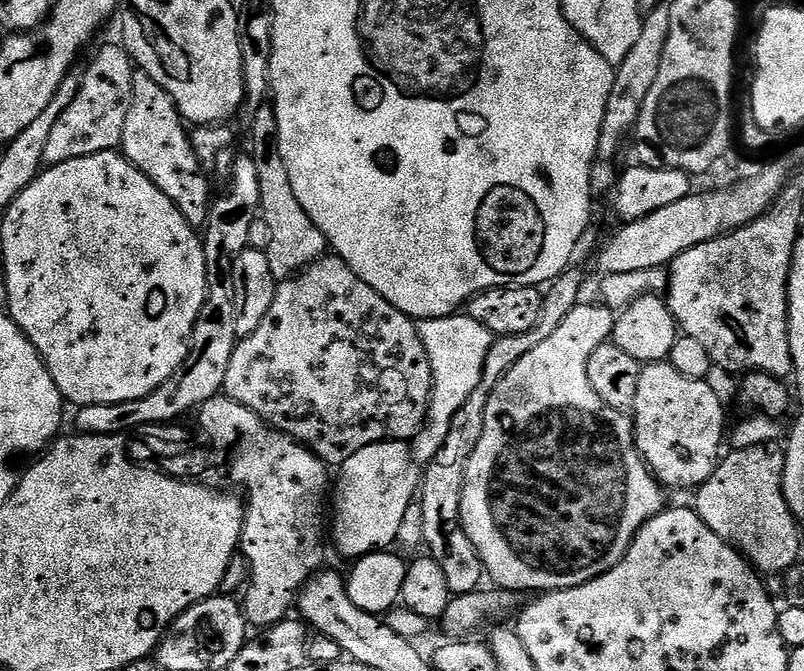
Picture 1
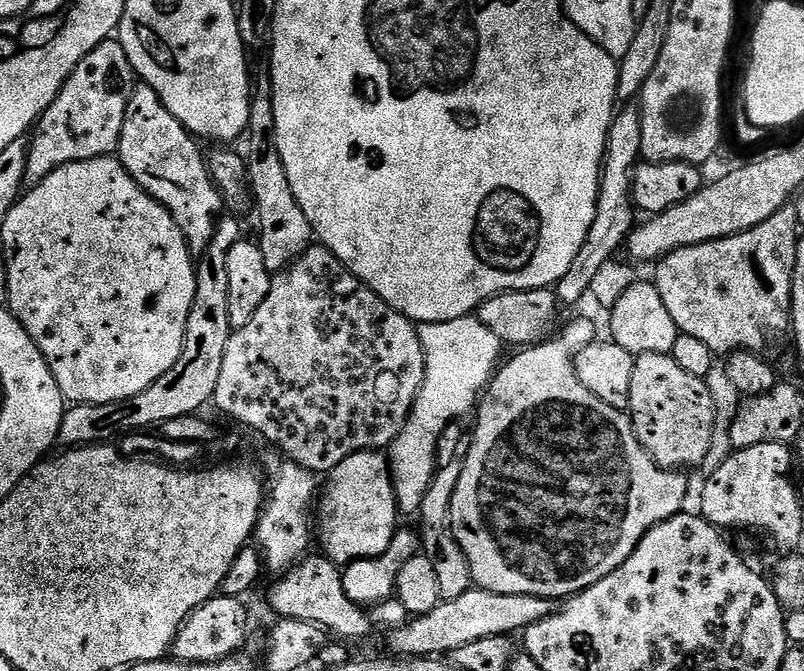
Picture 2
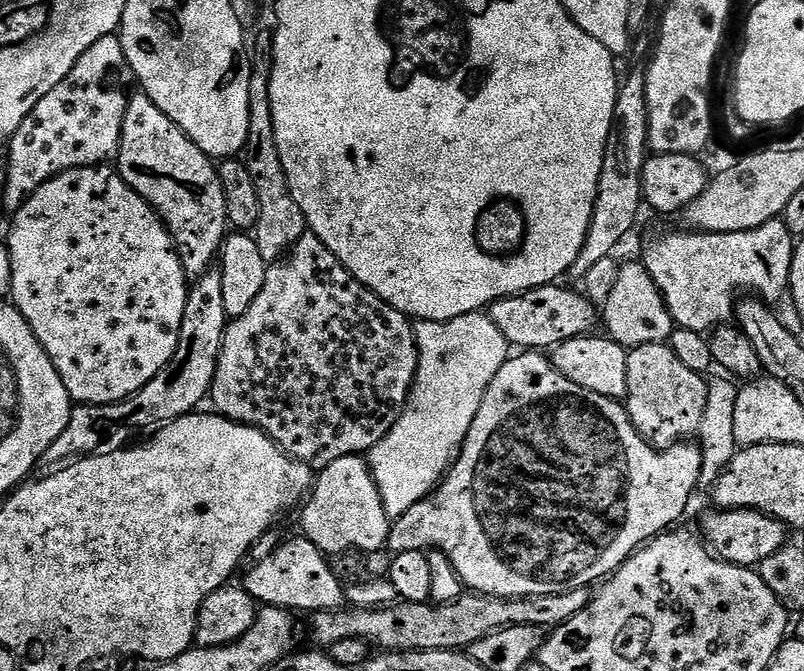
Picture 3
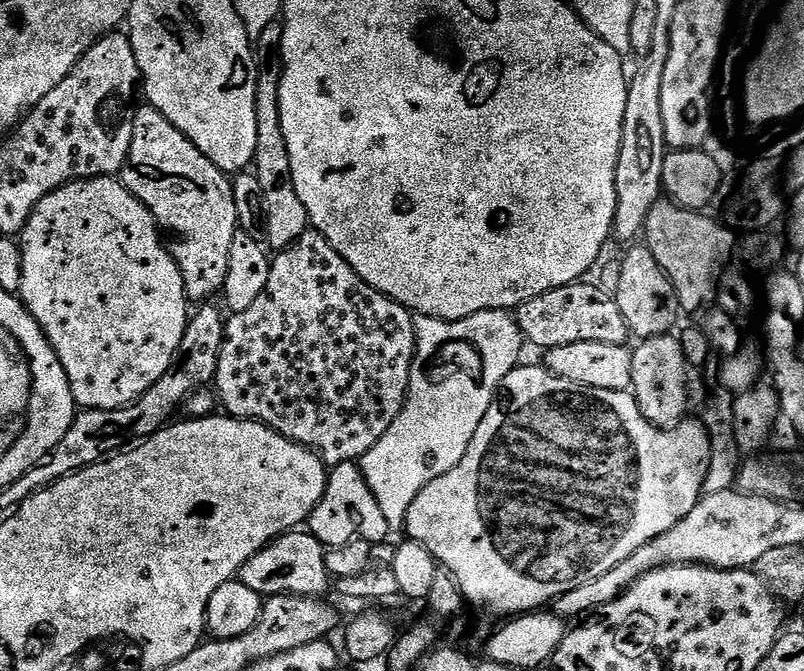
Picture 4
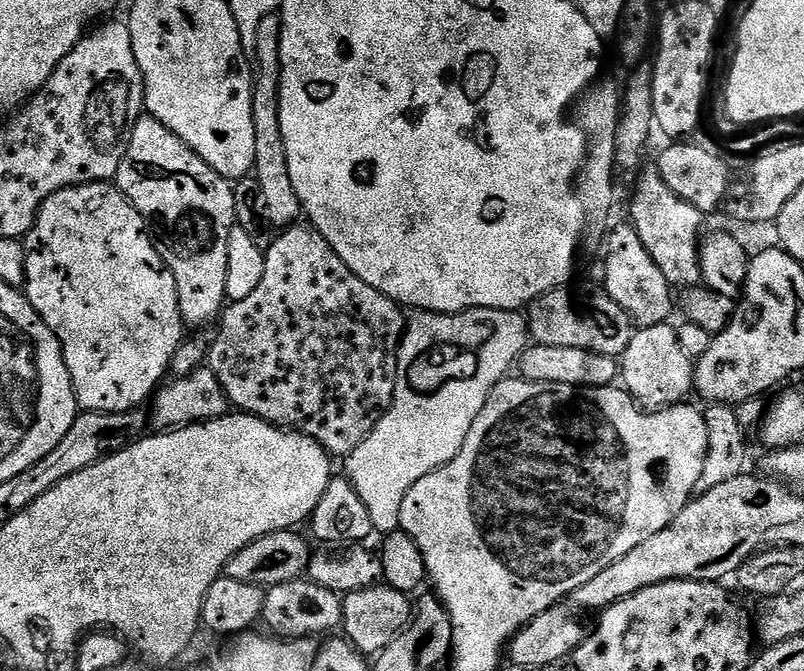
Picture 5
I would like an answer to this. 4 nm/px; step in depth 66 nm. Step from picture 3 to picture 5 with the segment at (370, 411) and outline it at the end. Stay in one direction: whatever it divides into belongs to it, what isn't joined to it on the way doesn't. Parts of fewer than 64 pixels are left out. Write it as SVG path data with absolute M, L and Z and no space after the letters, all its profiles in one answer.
M311 226L300 227L283 229L277 235L280 237L277 240L275 237L269 243L264 254L266 270L262 270L262 282L258 282L256 289L247 298L233 300L223 309L218 320L220 329L217 330L216 337L210 340L206 364L218 378L233 409L249 416L256 416L259 420L265 420L278 428L286 428L314 438L327 450L329 456L345 458L371 434L384 411L392 405L396 381L396 354L400 346L400 337L404 335L406 316L396 301L389 300L381 292L374 290L374 286L366 286L366 282L362 282L362 278L358 278L358 274L354 274L350 266L346 266L346 262L338 258L338 254L334 254L330 242L326 242L326 238L322 238L320 232Z

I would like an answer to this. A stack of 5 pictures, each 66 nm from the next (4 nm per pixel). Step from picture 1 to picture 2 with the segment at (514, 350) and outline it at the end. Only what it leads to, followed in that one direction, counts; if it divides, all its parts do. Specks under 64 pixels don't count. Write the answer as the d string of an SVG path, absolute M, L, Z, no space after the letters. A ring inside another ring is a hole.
M634 106L623 107L613 117L611 129L608 132L604 161L601 164L599 198L596 203L594 224L590 226L590 232L577 257L574 258L573 265L566 270L566 274L554 288L557 301L561 305L576 304L591 291L592 282L601 270L601 266L615 257L613 255L616 250L625 245L635 227L634 214L636 215L636 212L632 199L632 174L641 159L641 144L640 111ZM461 423L448 424L446 430L439 436L436 447L438 469L432 478L432 482L422 498L418 511L422 518L420 527L421 545L423 555L426 555L434 565L434 571L438 575L438 588L441 599L453 600L473 587L472 571L469 568L469 560L465 552L458 546L452 532L452 500L454 490L457 489L458 480L461 477L463 457L468 455L472 448L473 435L466 432Z

